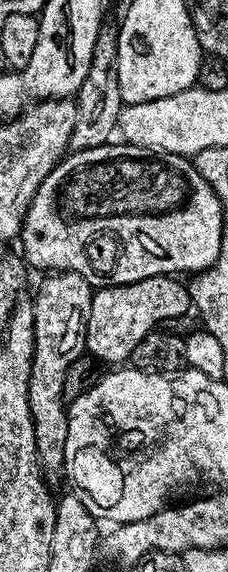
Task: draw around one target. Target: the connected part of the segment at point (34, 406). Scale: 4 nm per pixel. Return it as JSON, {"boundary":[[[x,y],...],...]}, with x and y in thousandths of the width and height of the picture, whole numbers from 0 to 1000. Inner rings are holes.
{"boundary":[[[254,474],[193,483],[140,517],[154,547],[154,617],[136,631],[136,666],[118,673],[118,701],[154,753],[162,804],[202,832],[263,832],[285,813],[285,773],[303,722],[276,694],[294,645],[373,614],[382,554],[399,547],[412,503],[346,477]]]}

